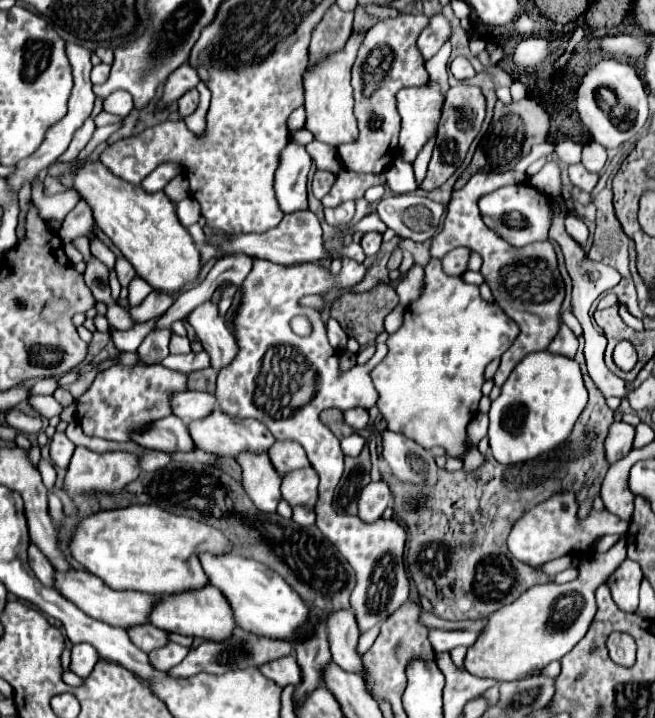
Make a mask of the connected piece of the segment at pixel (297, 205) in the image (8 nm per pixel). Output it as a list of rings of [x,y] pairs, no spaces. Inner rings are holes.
[[[289,143],[281,153],[281,163],[275,175],[275,193],[285,213],[307,209],[307,173],[311,167],[309,153],[297,143]]]

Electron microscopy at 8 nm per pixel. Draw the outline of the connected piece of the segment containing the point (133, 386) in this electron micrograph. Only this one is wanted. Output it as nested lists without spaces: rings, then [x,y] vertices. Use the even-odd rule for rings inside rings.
[[[111,365],[97,373],[91,387],[77,401],[77,419],[85,435],[109,441],[129,441],[129,433],[171,415],[169,395],[183,391],[185,375],[163,365]]]

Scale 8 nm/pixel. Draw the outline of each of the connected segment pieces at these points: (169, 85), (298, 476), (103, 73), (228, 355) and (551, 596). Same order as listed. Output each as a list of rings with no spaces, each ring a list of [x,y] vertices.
[[[183,63],[179,69],[173,71],[173,75],[169,75],[169,79],[165,83],[165,93],[163,93],[163,99],[161,99],[161,107],[165,107],[167,103],[177,101],[179,97],[183,97],[189,89],[197,87],[199,81],[201,79],[197,75],[197,69],[191,67],[189,63]]]
[[[303,467],[297,471],[289,471],[283,477],[283,487],[281,493],[285,495],[285,501],[291,507],[305,505],[309,509],[315,509],[317,503],[317,485],[319,477],[313,467]]]
[[[105,63],[95,65],[93,71],[91,71],[91,81],[93,81],[93,83],[105,83],[107,77],[109,77],[109,69],[111,69],[111,67],[105,65]]]
[[[209,299],[197,305],[187,315],[187,321],[209,353],[213,369],[219,371],[221,367],[225,367],[225,363],[229,363],[229,359],[233,359],[233,355],[237,353],[237,343],[233,339],[233,333],[225,325],[225,319],[219,315],[217,303]]]
[[[625,539],[617,541],[607,553],[585,555],[581,559],[581,575],[575,581],[565,585],[533,585],[517,601],[489,615],[481,639],[467,649],[465,669],[475,677],[491,677],[497,681],[515,681],[539,675],[545,665],[559,661],[585,637],[597,613],[595,589],[609,579],[623,559]]]

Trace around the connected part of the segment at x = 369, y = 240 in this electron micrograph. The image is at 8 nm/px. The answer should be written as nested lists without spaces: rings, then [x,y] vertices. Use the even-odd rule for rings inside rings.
[[[365,233],[361,239],[361,247],[365,255],[375,255],[381,247],[381,235],[379,233]]]

